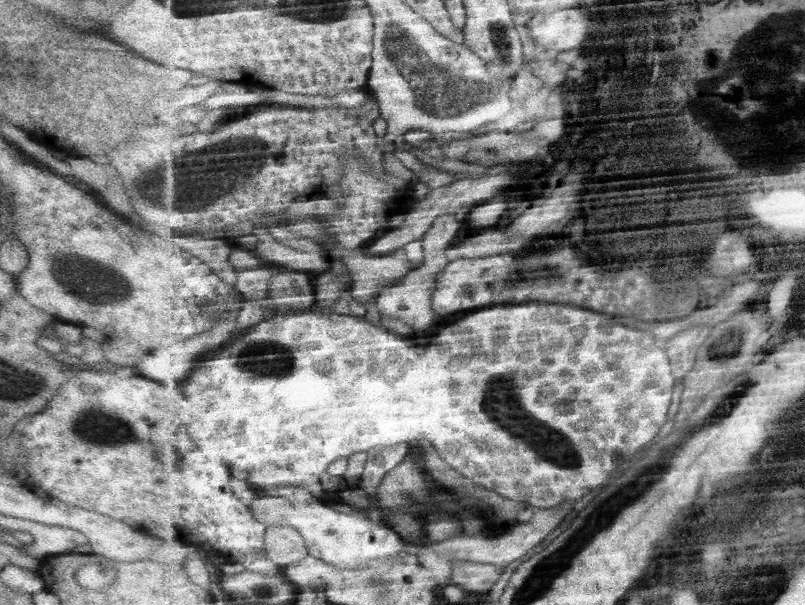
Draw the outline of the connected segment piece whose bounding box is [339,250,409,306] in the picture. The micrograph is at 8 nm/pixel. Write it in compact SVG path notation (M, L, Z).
M343 250L339 254L341 262L345 262L352 272L352 296L363 302L364 306L375 292L381 293L409 272L409 260L403 250L397 250L385 258L367 257L361 254L361 250Z

